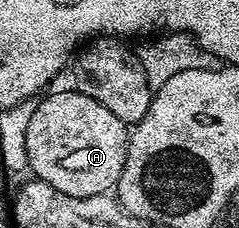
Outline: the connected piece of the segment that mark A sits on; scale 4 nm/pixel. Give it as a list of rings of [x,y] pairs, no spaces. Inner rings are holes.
[[[77,88],[58,90],[55,94],[47,93],[38,102],[31,114],[27,130],[27,164],[28,170],[37,181],[52,184],[56,192],[64,192],[68,196],[96,196],[113,191],[120,180],[120,172],[124,168],[126,149],[130,143],[130,130],[127,123],[121,122],[115,114],[108,112],[104,104],[96,104],[92,96],[83,94]]]

